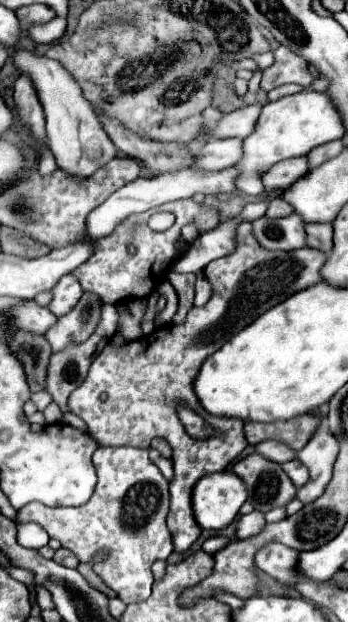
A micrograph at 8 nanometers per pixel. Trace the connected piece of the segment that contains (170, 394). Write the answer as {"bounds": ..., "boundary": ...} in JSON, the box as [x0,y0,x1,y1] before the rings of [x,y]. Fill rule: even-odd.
{"bounds":[70,222,326,552],"boundary":[[[242,222],[238,226],[236,252],[218,258],[204,268],[206,278],[212,280],[212,298],[208,302],[200,308],[192,306],[182,324],[160,326],[152,334],[120,348],[108,344],[92,362],[86,380],[70,394],[70,412],[84,420],[86,432],[98,446],[150,448],[150,440],[154,436],[168,440],[176,476],[170,482],[170,512],[166,522],[172,534],[174,552],[188,552],[202,532],[192,518],[192,486],[206,474],[226,470],[248,446],[244,438],[244,422],[212,418],[212,414],[204,412],[198,404],[192,380],[198,374],[200,364],[266,310],[284,302],[292,294],[318,284],[318,270],[324,260],[326,256],[320,254],[320,250],[312,250],[308,246],[292,252],[266,250],[256,242],[252,224]],[[178,406],[190,406],[196,414],[200,414],[214,430],[212,436],[198,440],[186,434],[184,424],[178,418]]]}

